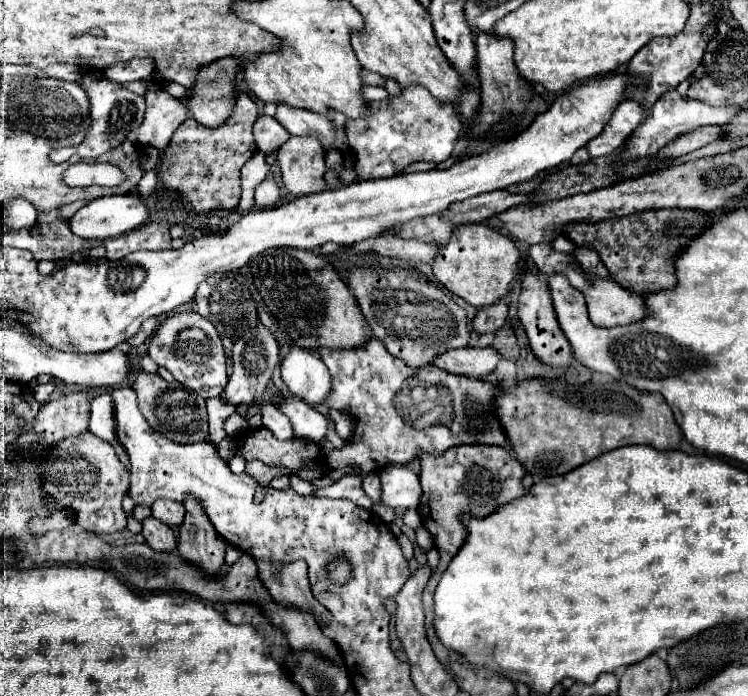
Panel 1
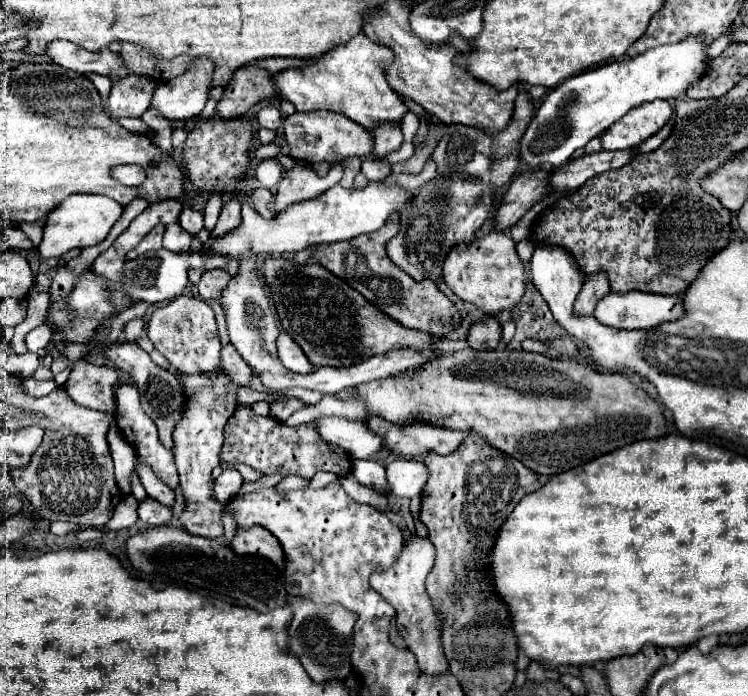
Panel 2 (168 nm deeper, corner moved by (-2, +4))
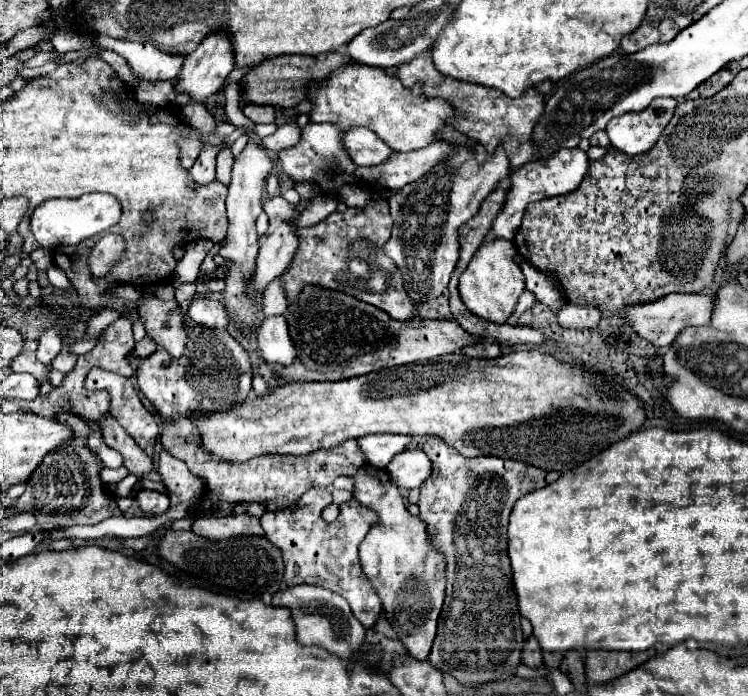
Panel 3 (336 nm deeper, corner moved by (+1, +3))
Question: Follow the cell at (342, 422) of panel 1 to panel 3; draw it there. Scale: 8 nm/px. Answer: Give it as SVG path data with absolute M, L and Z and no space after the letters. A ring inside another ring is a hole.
M192 323L184 325L184 329L188 329L188 349L184 349L180 361L158 349L142 359L136 369L140 391L158 409L160 417L170 421L176 413L192 415L230 409L250 397L252 365L244 347L232 335L220 333L220 329L200 329L200 325Z

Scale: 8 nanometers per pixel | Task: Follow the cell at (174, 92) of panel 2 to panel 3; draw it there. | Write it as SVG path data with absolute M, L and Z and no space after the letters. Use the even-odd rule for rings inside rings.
M220 27L216 31L212 31L208 37L204 37L204 41L198 45L198 49L190 55L186 55L184 65L180 69L178 85L174 87L176 93L188 93L192 95L196 101L204 101L208 95L216 93L222 89L222 85L226 83L230 71L234 69L234 53L232 53L232 39L226 27Z

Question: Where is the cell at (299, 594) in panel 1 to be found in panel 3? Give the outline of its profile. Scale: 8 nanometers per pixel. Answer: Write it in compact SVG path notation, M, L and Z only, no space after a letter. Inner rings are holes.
M242 513L242 515L228 515L228 517L196 517L192 523L192 531L196 535L208 539L228 539L236 535L264 535L262 525L256 517Z

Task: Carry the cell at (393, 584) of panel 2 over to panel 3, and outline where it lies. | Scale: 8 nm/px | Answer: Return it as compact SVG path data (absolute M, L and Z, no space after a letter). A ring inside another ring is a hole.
M364 465L354 475L352 497L366 509L372 509L378 515L378 523L368 531L366 539L360 543L360 561L364 573L368 573L370 583L382 599L382 607L388 623L398 633L400 641L408 647L408 653L420 661L426 661L436 637L436 623L444 603L446 585L446 567L444 555L434 549L424 521L410 515L404 497L398 487L388 481L384 469L372 469Z

